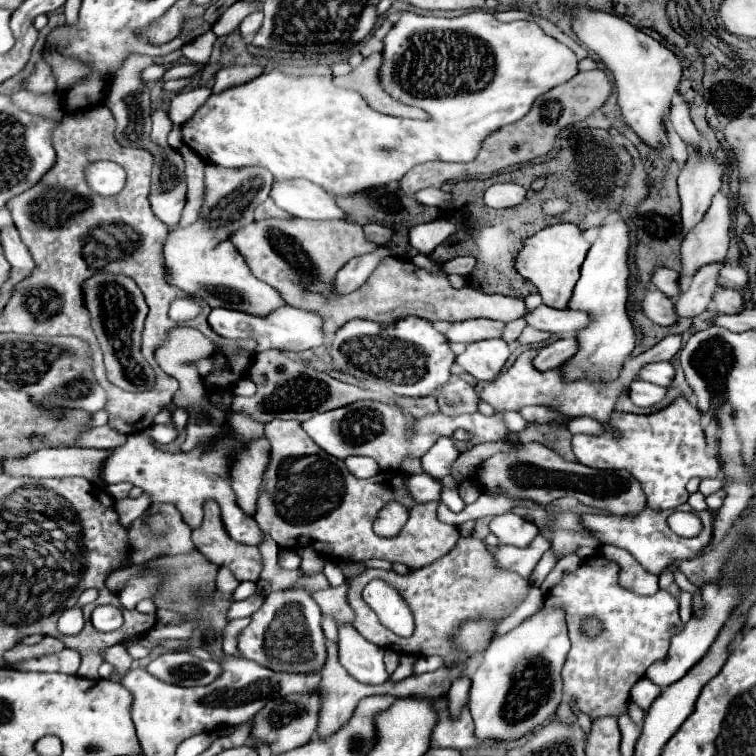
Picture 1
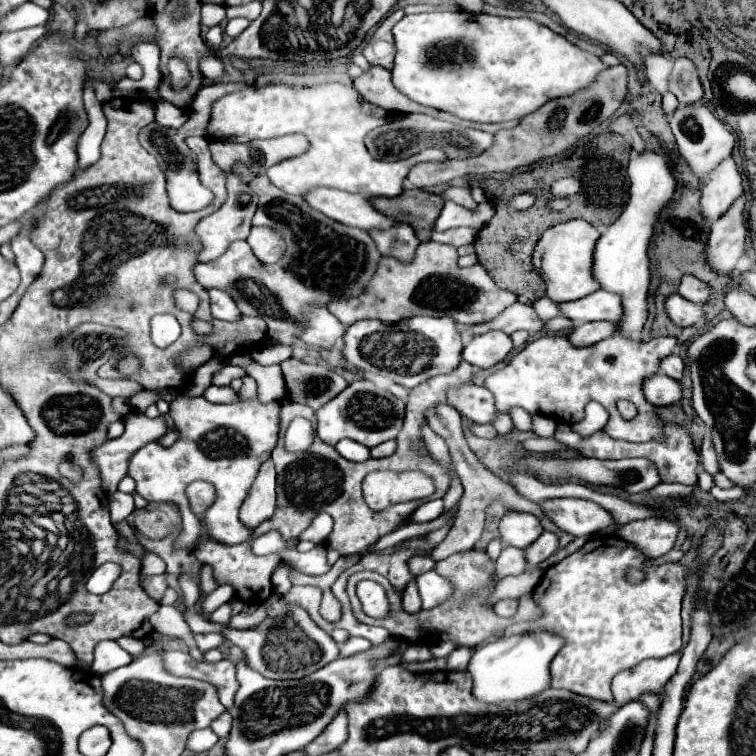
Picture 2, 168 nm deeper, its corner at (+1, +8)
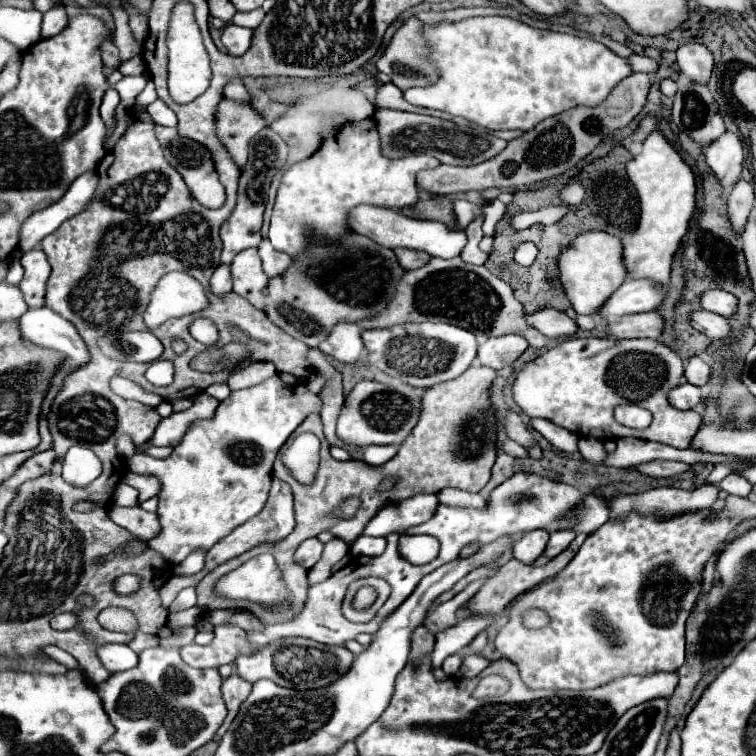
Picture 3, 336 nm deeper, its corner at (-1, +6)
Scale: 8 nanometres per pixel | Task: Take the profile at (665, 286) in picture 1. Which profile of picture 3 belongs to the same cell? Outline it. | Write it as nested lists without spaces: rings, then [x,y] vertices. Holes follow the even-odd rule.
[[[706,290],[702,292],[700,296],[700,306],[704,310],[710,310],[710,312],[716,312],[716,314],[722,314],[722,316],[732,316],[736,312],[736,298],[726,292],[726,290]]]

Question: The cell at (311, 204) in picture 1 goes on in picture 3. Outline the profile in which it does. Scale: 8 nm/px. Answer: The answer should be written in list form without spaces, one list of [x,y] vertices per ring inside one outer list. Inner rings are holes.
[[[360,204],[360,206],[352,208],[348,214],[348,226],[352,232],[362,234],[384,248],[398,248],[398,246],[414,248],[414,250],[422,250],[422,252],[426,252],[430,256],[438,256],[438,258],[454,258],[466,246],[464,230],[458,230],[458,228],[450,230],[446,224],[438,224],[438,222],[430,222],[430,220],[414,220],[408,216],[402,216],[396,210],[372,206],[372,204]]]

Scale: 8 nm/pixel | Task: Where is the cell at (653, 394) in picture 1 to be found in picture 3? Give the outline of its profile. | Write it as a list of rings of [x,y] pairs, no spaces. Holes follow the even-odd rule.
[[[686,382],[684,384],[678,384],[676,388],[672,388],[666,398],[678,410],[692,410],[702,400],[700,388],[698,386],[692,386],[692,384],[686,384]]]

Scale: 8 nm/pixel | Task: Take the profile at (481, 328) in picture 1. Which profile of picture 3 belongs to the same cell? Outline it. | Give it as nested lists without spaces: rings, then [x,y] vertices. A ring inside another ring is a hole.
[[[544,308],[544,310],[536,310],[534,314],[526,314],[526,324],[536,328],[538,332],[542,332],[548,338],[572,336],[578,330],[574,320],[570,320],[564,312],[558,312],[552,308]]]

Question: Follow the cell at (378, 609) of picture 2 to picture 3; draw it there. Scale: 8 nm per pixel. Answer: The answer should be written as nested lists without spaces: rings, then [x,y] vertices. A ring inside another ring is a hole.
[[[364,586],[356,592],[352,604],[354,604],[356,610],[364,610],[364,608],[370,608],[374,604],[374,600],[376,600],[376,590],[370,588],[370,586]]]

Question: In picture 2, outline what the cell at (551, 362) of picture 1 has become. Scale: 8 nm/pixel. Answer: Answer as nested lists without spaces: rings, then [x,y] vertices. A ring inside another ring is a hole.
[[[586,322],[568,336],[574,346],[592,346],[618,332],[618,322]]]

